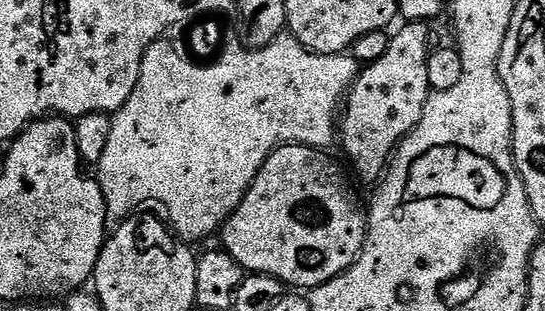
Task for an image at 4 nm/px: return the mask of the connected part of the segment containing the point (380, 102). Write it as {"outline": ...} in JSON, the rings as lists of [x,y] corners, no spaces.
{"outline":[[[405,22],[402,25],[397,33],[394,31],[390,35],[387,54],[383,54],[383,58],[379,58],[374,64],[366,64],[360,69],[343,101],[343,115],[339,120],[339,144],[341,140],[342,150],[349,155],[354,170],[363,179],[373,180],[372,182],[380,181],[384,176],[385,169],[397,151],[397,145],[415,130],[419,118],[423,118],[423,106],[427,106],[431,91],[427,82],[427,58],[431,51],[430,25],[425,22]]]}

